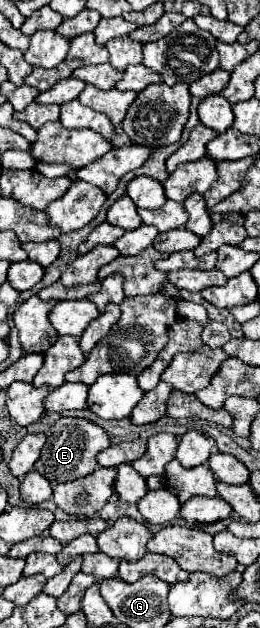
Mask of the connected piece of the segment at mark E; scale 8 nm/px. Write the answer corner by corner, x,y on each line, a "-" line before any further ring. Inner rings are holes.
61,417
47,433
47,441
43,445
41,457
35,463
35,471
39,471
43,477
47,477
53,485
61,481
73,481
79,477
85,477
97,469
97,453
109,447
109,437
107,433
87,421
87,419
77,419
77,417

